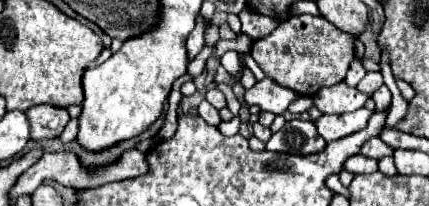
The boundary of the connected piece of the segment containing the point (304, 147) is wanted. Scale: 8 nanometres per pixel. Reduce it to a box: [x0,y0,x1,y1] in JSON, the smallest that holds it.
[266,120,324,154]

